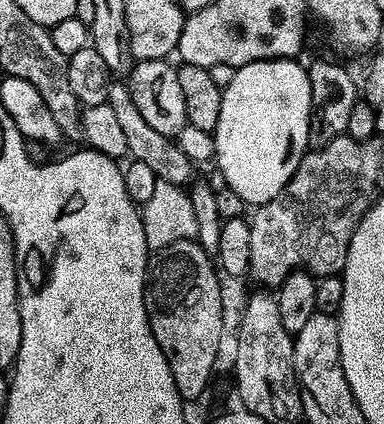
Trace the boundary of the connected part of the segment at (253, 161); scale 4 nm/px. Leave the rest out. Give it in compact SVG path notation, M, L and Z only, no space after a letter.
M269 58L267 62L253 62L247 66L237 67L233 71L234 74L230 78L230 83L225 83L222 92L222 103L220 104L220 118L214 129L214 156L216 159L216 167L222 173L224 181L230 185L230 190L238 198L243 198L246 202L251 202L251 207L257 208L263 206L268 200L272 200L284 188L284 184L288 184L288 180L292 180L292 172L296 172L296 168L300 164L300 160L306 155L310 146L310 137L308 136L308 128L310 127L310 81L306 75L307 67L301 66L301 61L291 60L288 58Z

